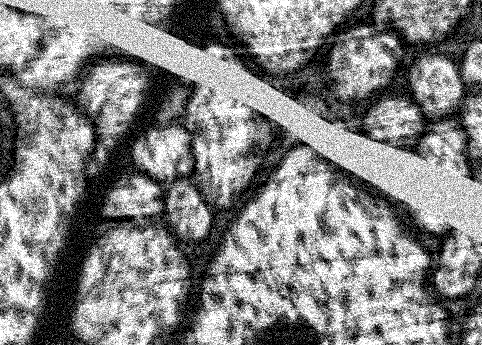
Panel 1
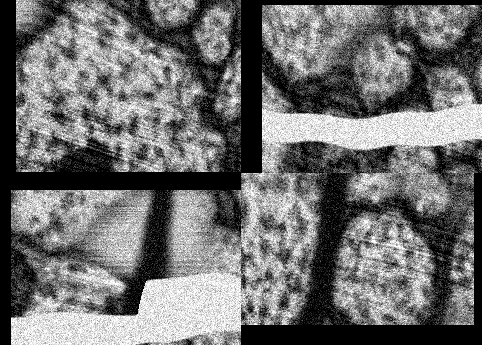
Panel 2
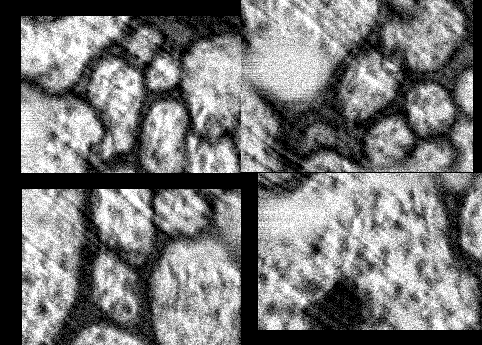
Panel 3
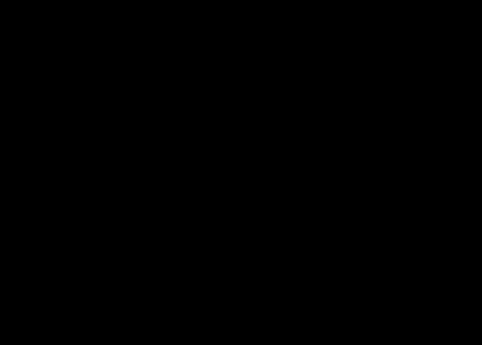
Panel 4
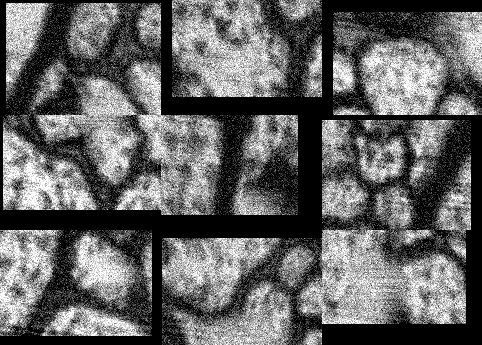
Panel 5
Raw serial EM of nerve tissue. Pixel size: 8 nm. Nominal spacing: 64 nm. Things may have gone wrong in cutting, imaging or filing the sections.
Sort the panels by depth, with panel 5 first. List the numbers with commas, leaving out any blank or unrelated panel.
5, 3, 2, 1

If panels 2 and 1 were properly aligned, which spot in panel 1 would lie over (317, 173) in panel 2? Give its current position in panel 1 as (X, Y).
(73, 194)

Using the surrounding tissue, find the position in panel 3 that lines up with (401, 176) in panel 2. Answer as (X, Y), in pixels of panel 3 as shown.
(212, 206)

